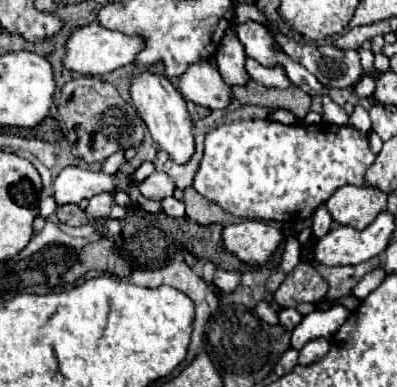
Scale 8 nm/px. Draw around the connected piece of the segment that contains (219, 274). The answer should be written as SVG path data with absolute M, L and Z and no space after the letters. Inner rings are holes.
M217 268L217 270L215 270L213 284L215 284L219 290L223 290L223 292L233 292L233 290L237 290L237 286L241 284L241 274L239 274L239 272L229 272L229 270Z

